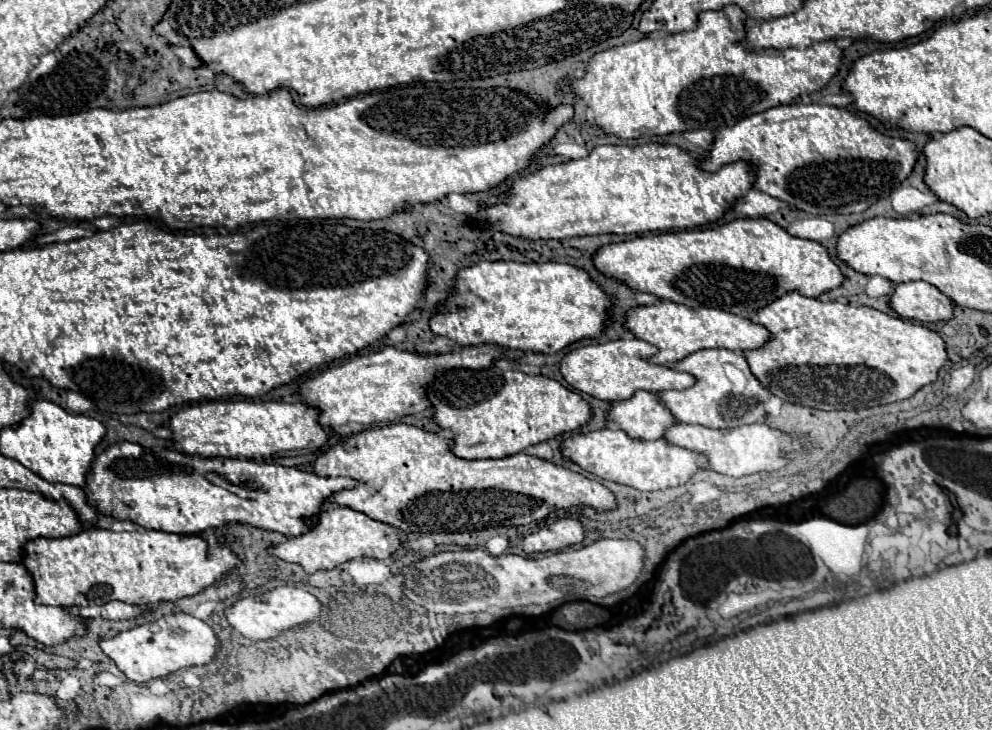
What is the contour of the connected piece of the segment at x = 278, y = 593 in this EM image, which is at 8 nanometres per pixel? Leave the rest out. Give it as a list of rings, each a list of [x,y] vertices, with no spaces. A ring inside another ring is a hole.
[[[282,585],[282,587],[274,587],[274,589],[270,589],[266,593],[260,593],[260,595],[238,599],[230,607],[226,607],[224,615],[230,623],[230,627],[236,629],[236,633],[244,635],[246,639],[264,641],[264,639],[278,637],[282,631],[292,629],[294,625],[316,619],[320,609],[322,609],[322,605],[308,591],[298,589],[298,587],[290,587],[290,585]]]

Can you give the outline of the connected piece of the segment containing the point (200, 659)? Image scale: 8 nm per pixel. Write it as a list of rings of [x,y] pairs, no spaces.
[[[170,613],[156,621],[148,621],[134,629],[122,631],[110,639],[100,639],[100,647],[106,657],[110,657],[116,667],[136,683],[150,681],[154,677],[170,675],[178,669],[190,665],[206,665],[218,649],[218,637],[214,631],[200,619],[188,613]]]

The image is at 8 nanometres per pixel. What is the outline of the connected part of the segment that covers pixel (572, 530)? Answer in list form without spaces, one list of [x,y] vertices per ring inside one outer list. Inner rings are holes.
[[[558,519],[556,523],[544,525],[542,529],[534,531],[532,535],[524,537],[522,549],[524,553],[548,553],[548,551],[562,551],[570,545],[582,543],[584,527],[578,519]]]

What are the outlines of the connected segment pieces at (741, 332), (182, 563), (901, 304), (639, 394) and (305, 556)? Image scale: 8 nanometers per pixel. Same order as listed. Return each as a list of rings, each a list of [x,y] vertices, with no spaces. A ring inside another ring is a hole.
[[[660,301],[656,305],[638,305],[626,311],[624,327],[636,337],[658,349],[648,361],[656,365],[668,365],[684,359],[686,355],[708,349],[708,347],[724,347],[732,351],[758,349],[768,341],[768,331],[762,325],[752,323],[750,319],[742,319],[732,313],[724,313],[722,309],[712,307],[686,307],[672,301]]]
[[[88,527],[80,533],[68,537],[38,537],[28,541],[22,549],[22,565],[28,569],[34,589],[36,603],[40,605],[58,605],[58,607],[94,607],[104,605],[112,599],[130,603],[130,605],[154,605],[158,601],[176,601],[180,597],[196,595],[214,581],[218,581],[224,573],[236,567],[240,559],[222,543],[222,539],[204,531],[202,535],[172,535],[164,531],[104,531],[100,527]]]
[[[908,281],[896,285],[888,303],[900,317],[920,323],[946,321],[952,317],[950,299],[926,281]]]
[[[636,391],[630,399],[614,401],[606,411],[606,421],[618,425],[628,437],[634,437],[634,439],[660,439],[664,435],[664,429],[676,423],[674,417],[668,413],[668,409],[660,403],[658,395],[648,391]]]
[[[328,505],[322,507],[316,515],[316,525],[298,537],[288,537],[284,543],[270,545],[270,555],[288,561],[298,563],[306,573],[318,573],[324,569],[334,569],[336,565],[342,565],[352,559],[370,557],[370,559],[386,559],[400,547],[402,533],[398,529],[392,529],[390,525],[384,525],[380,521],[372,521],[370,517],[364,517],[364,513]]]

